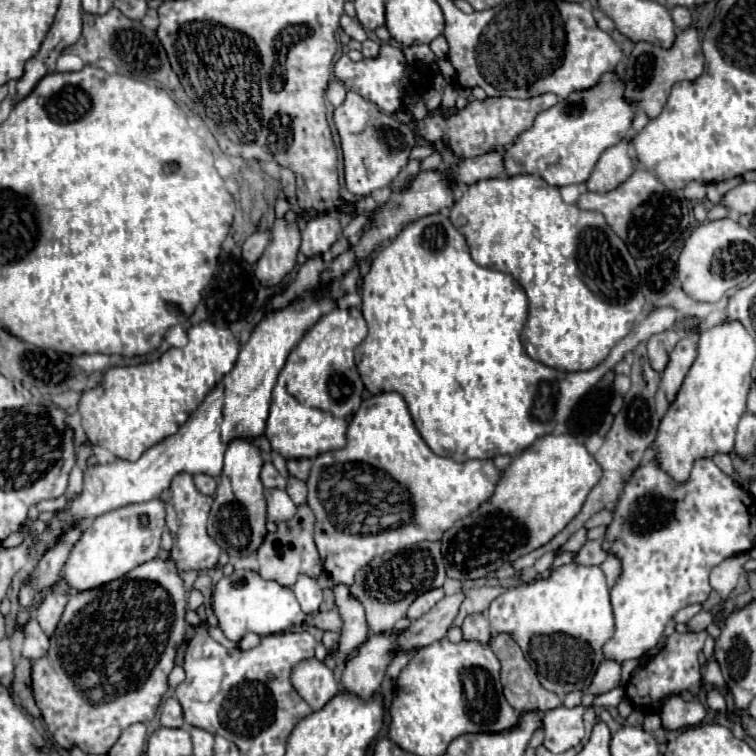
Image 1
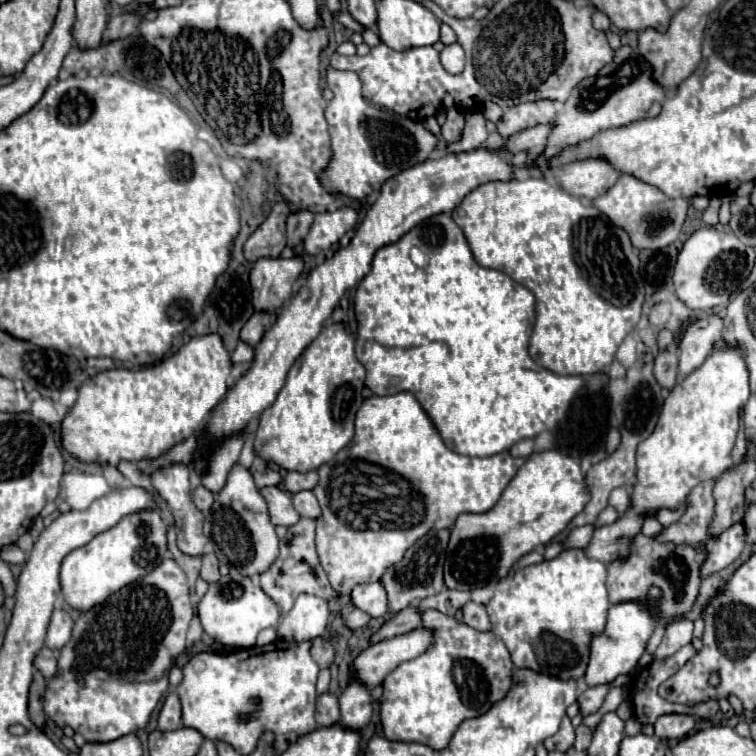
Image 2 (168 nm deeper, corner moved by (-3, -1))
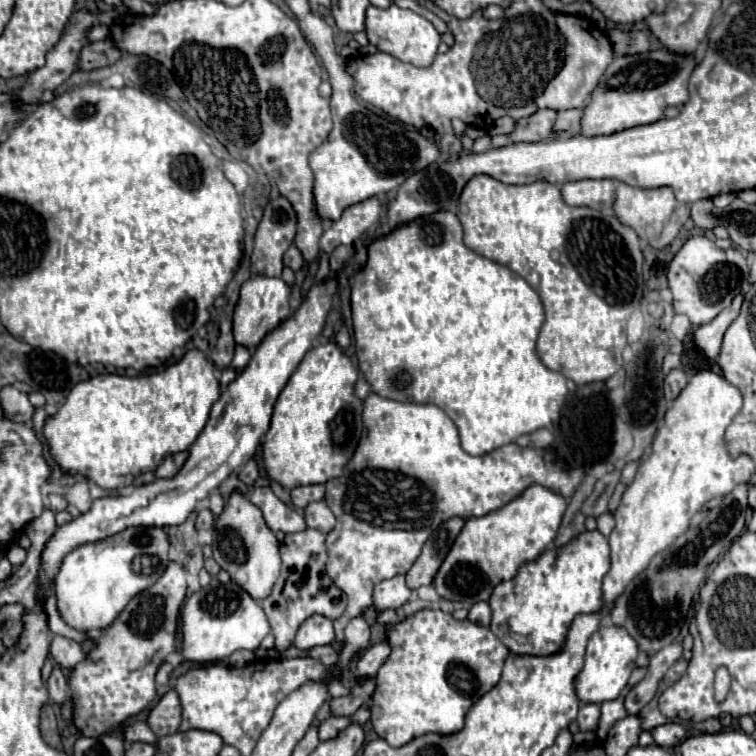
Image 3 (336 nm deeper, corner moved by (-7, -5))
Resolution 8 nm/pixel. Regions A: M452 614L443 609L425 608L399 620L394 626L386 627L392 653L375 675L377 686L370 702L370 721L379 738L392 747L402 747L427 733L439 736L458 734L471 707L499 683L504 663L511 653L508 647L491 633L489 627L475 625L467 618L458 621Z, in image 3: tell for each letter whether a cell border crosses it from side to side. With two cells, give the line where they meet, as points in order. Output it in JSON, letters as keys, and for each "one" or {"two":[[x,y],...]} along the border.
{"A":"one"}

